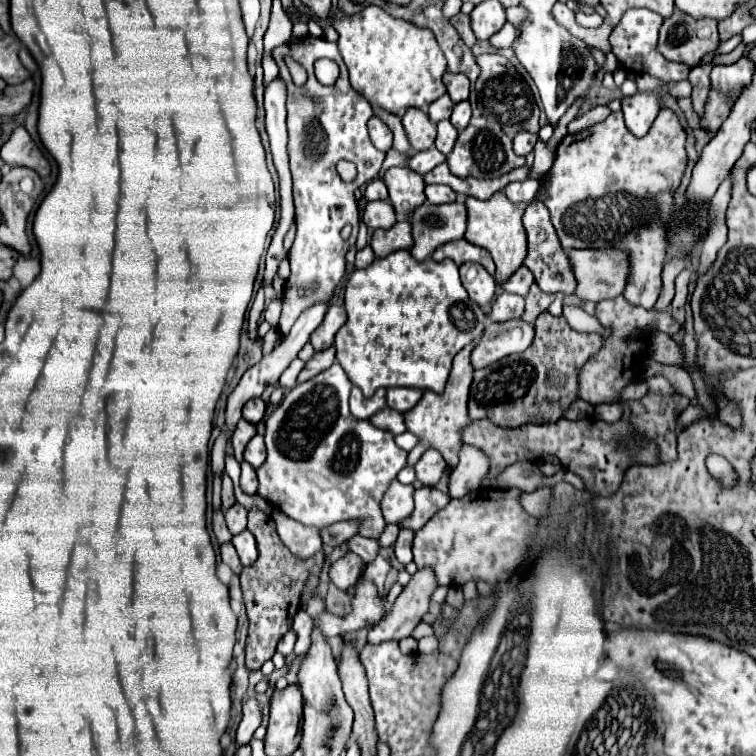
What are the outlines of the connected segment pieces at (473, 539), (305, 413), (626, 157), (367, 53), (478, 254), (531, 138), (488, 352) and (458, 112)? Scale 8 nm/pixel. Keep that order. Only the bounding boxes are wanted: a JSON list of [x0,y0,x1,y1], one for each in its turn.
[[414,489,536,587],[256,363,406,539],[540,109,686,309],[332,5,448,115],[432,239,495,277],[514,131,538,155],[472,319,534,369],[450,101,472,131]]

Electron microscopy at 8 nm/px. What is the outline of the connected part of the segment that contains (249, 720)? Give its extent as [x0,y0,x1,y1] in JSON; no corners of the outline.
[236,699,260,747]

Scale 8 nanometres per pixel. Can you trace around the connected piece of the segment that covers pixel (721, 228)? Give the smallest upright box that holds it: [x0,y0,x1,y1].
[698,175,732,273]

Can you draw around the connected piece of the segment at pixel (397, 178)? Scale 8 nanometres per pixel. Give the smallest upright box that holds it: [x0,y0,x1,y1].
[384,167,426,215]

